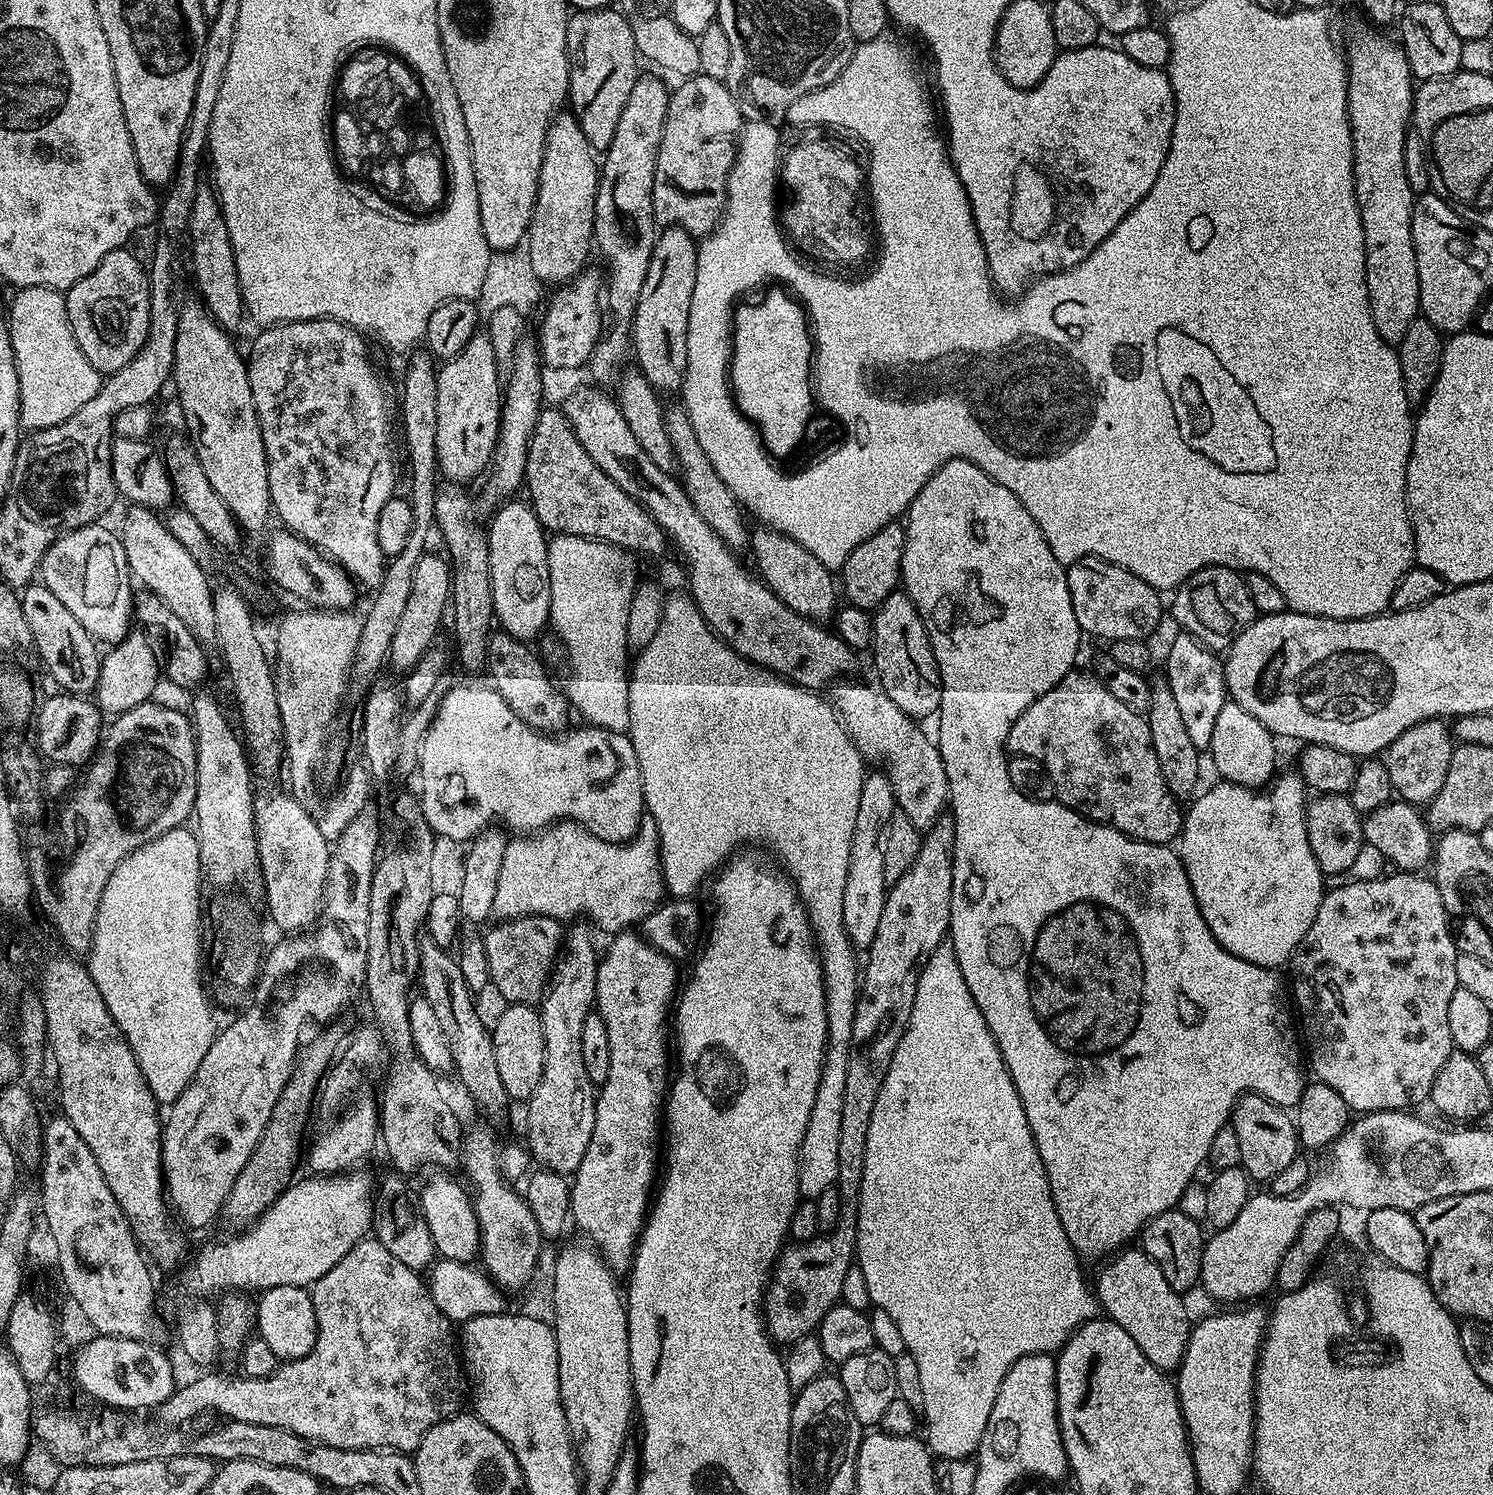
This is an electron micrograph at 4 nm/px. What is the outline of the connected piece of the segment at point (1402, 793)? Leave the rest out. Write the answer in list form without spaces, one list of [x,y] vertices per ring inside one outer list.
[[[1443,719],[1424,720],[1421,724],[1410,726],[1410,730],[1398,734],[1398,738],[1394,738],[1394,742],[1382,756],[1393,793],[1406,804],[1431,804],[1438,790],[1442,790],[1442,782],[1446,782],[1446,770],[1450,770],[1453,747],[1454,737]]]

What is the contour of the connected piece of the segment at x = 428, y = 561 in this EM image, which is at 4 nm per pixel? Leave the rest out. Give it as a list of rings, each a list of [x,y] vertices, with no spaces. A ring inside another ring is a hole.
[[[425,554],[418,558],[414,566],[414,578],[410,578],[410,599],[406,602],[402,619],[398,621],[398,630],[394,630],[394,640],[390,642],[386,657],[389,665],[393,664],[401,670],[416,665],[418,658],[422,658],[429,645],[437,639],[436,631],[440,623],[443,620],[445,623],[452,595],[452,569],[449,561],[443,555],[440,556]]]

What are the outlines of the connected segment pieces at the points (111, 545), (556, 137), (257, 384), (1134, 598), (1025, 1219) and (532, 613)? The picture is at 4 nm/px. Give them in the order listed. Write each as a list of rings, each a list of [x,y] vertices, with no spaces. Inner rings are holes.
[[[103,523],[87,524],[81,528],[73,528],[65,532],[46,550],[40,570],[39,579],[51,589],[52,593],[62,601],[62,606],[82,622],[82,626],[89,632],[92,639],[113,646],[130,632],[130,621],[134,616],[134,577],[128,569],[126,550],[122,546],[119,535],[108,528],[103,528]]]
[[[571,111],[557,112],[546,134],[536,201],[527,235],[534,274],[545,285],[563,285],[580,275],[585,267],[588,247],[591,249],[594,244],[595,200],[599,184],[598,156],[590,142],[586,142],[582,126],[578,126]]]
[[[290,320],[283,324],[274,324],[265,327],[260,330],[260,333],[256,336],[256,341],[252,344],[252,349],[246,352],[246,363],[248,366],[248,377],[250,378],[250,394],[254,394],[254,406],[256,407],[256,413],[258,414],[258,426],[262,430],[262,442],[264,443],[264,449],[266,450],[266,462],[268,463],[268,485],[270,486],[270,498],[272,499],[272,507],[275,515],[280,515],[280,520],[285,529],[289,532],[293,532],[294,535],[300,536],[306,542],[310,542],[318,551],[324,553],[328,559],[333,560],[335,564],[340,565],[353,581],[361,589],[369,588],[369,590],[375,590],[379,588],[380,583],[384,580],[384,570],[386,567],[386,557],[382,546],[378,546],[378,514],[382,510],[382,506],[386,506],[386,502],[397,491],[396,488],[396,452],[392,449],[392,420],[388,417],[388,396],[384,393],[384,384],[380,381],[380,376],[376,373],[376,368],[372,365],[372,356],[368,353],[368,348],[364,345],[365,337],[361,333],[357,332],[355,328],[351,328],[348,324],[343,324],[337,320]]]
[[[1087,556],[1078,562],[1067,565],[1068,585],[1070,586],[1070,602],[1074,602],[1074,618],[1078,618],[1081,633],[1097,636],[1100,640],[1142,640],[1147,641],[1148,635],[1160,624],[1161,593],[1150,587],[1142,578],[1130,574],[1120,564],[1111,564],[1099,556]]]
[[[948,942],[940,944],[930,954],[918,978],[918,994],[914,998],[910,1022],[902,1034],[902,1042],[898,1042],[894,1050],[893,1061],[886,1071],[885,1081],[878,1090],[877,1101],[870,1114],[854,1260],[858,1265],[858,1272],[860,1268],[861,1278],[864,1279],[864,1288],[873,1300],[871,1303],[886,1310],[886,1314],[894,1318],[906,1351],[912,1355],[914,1362],[918,1362],[918,1378],[922,1381],[924,1399],[922,1420],[923,1423],[924,1420],[928,1423],[926,1443],[933,1457],[940,1460],[966,1460],[975,1457],[982,1442],[982,1434],[986,1430],[986,1422],[990,1422],[990,1410],[994,1410],[994,1398],[998,1398],[998,1386],[1002,1386],[1006,1370],[1010,1370],[1010,1366],[1014,1366],[1018,1358],[1039,1352],[1059,1353],[1076,1329],[1098,1316],[1098,1301],[1089,1281],[1088,1284],[1084,1281],[1084,1272],[1080,1269],[1081,1257],[1073,1248],[1070,1238],[1066,1238],[1066,1230],[1062,1230],[1062,1222],[1050,1194],[1046,1166],[1042,1166],[1042,1158],[1038,1154],[1038,1146],[1034,1142],[1022,1098],[1018,1098],[1018,1090],[1010,1078],[996,1040],[990,1034],[986,1018],[982,1018],[982,1010],[978,1010],[970,994],[970,986],[966,986],[966,978],[962,978],[956,951]]]
[[[516,501],[500,504],[486,526],[492,608],[495,621],[503,631],[520,641],[530,642],[550,620],[548,538],[531,507],[525,501]]]

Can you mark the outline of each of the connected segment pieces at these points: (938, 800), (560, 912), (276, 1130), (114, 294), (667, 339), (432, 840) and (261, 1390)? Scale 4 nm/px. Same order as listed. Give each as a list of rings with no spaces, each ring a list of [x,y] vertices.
[[[844,678],[831,685],[830,703],[835,708],[836,715],[840,717],[845,730],[848,731],[854,742],[854,746],[865,761],[872,763],[873,760],[876,763],[873,765],[879,766],[886,773],[890,786],[896,795],[897,809],[904,812],[906,818],[910,818],[910,822],[914,822],[916,828],[921,830],[933,828],[936,821],[945,815],[950,804],[946,766],[942,762],[942,754],[935,739],[931,735],[927,736],[916,725],[919,723],[913,717],[905,714],[898,706],[894,706],[894,702],[884,693],[883,688],[879,686],[871,688],[868,684],[855,684],[854,681],[848,679],[852,678]]]
[[[645,810],[642,814],[642,818],[639,819],[639,830],[635,833],[633,838],[628,841],[627,844],[612,844],[606,842],[604,839],[598,838],[597,835],[590,834],[585,827],[581,824],[574,822],[573,820],[557,821],[553,825],[549,825],[542,831],[530,834],[527,836],[520,836],[512,841],[509,841],[506,855],[502,860],[502,867],[498,874],[497,893],[494,894],[494,906],[492,907],[493,913],[499,919],[512,919],[520,916],[550,916],[559,920],[567,920],[572,916],[580,917],[590,921],[596,922],[602,931],[608,932],[607,934],[615,934],[619,931],[625,931],[630,927],[633,927],[641,923],[646,916],[651,914],[654,909],[658,908],[663,903],[666,889],[664,887],[664,875],[663,868],[660,865],[660,846],[661,838],[658,834],[658,824],[654,819],[654,814],[650,814]]]
[[[322,1038],[310,1043],[307,1041],[297,1053],[291,1079],[286,1082],[274,1106],[274,1114],[262,1134],[260,1145],[254,1150],[250,1162],[246,1162],[242,1174],[238,1174],[224,1203],[223,1215],[240,1224],[236,1226],[247,1226],[259,1218],[278,1199],[280,1193],[293,1183],[292,1171],[295,1170],[296,1163],[299,1160],[301,1163],[302,1160],[300,1143],[304,1140],[304,1123],[308,1120],[308,1107],[311,1104],[313,1107],[317,1099],[319,1083],[331,1065],[333,1050],[333,1042],[328,1038]]]
[[[123,247],[106,254],[86,278],[67,289],[64,297],[74,338],[78,346],[82,346],[82,354],[90,358],[90,366],[102,374],[111,374],[126,366],[148,337],[150,298],[146,268],[136,261],[134,253],[128,251]]]
[[[668,226],[657,235],[653,244],[650,264],[646,269],[646,278],[642,290],[636,299],[636,313],[630,325],[630,348],[636,352],[635,363],[643,376],[652,383],[657,393],[679,393],[684,386],[686,366],[686,326],[690,318],[690,298],[694,298],[694,278],[698,274],[697,237],[691,236],[685,228]]]
[[[400,792],[393,798],[392,804],[397,808],[397,820],[392,824],[392,833],[382,840],[382,851],[379,853],[376,869],[370,882],[370,902],[368,912],[368,940],[366,939],[366,974],[363,991],[368,991],[368,1004],[372,1007],[371,1019],[380,1030],[384,1043],[391,1049],[390,1070],[386,1078],[384,1092],[380,1097],[378,1110],[378,1128],[380,1140],[391,1160],[393,1167],[404,1174],[416,1171],[420,1166],[450,1170],[459,1165],[462,1156],[464,1129],[458,1120],[451,1104],[442,1092],[437,1073],[432,1072],[422,1063],[412,1047],[410,1032],[410,1014],[408,1005],[414,992],[414,981],[420,971],[420,941],[424,928],[424,919],[430,910],[430,898],[434,891],[432,885],[432,859],[436,856],[438,837],[417,807],[415,795]]]
[[[374,1238],[359,1240],[348,1254],[336,1266],[334,1270],[326,1270],[318,1283],[311,1285],[312,1301],[314,1302],[314,1314],[316,1315],[316,1337],[314,1338],[314,1348],[308,1354],[297,1360],[285,1360],[271,1372],[269,1376],[262,1378],[250,1378],[243,1374],[236,1374],[236,1377],[223,1376],[216,1370],[208,1370],[205,1376],[200,1376],[197,1380],[192,1380],[188,1384],[184,1383],[177,1387],[172,1393],[166,1405],[168,1415],[163,1417],[163,1423],[169,1427],[183,1427],[195,1421],[199,1412],[211,1410],[228,1420],[238,1422],[250,1422],[258,1426],[274,1426],[282,1430],[290,1430],[307,1440],[316,1440],[319,1444],[334,1446],[335,1448],[345,1448],[346,1450],[362,1450],[363,1448],[374,1448],[377,1450],[395,1450],[398,1452],[415,1453],[416,1448],[422,1442],[422,1438],[433,1426],[443,1420],[457,1415],[460,1408],[460,1376],[462,1380],[462,1360],[458,1355],[458,1340],[454,1335],[453,1321],[447,1320],[434,1306],[434,1298],[430,1298],[425,1277],[419,1272],[410,1270],[406,1262],[398,1262],[382,1242]]]

